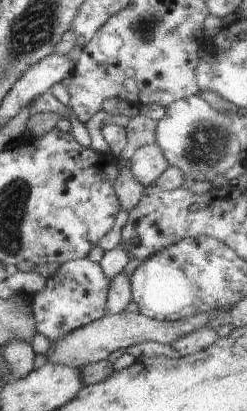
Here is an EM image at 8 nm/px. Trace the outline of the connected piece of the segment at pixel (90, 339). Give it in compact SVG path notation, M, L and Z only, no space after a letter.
M127 310L117 315L105 314L101 319L68 333L64 338L58 339L56 342L52 342L49 351L44 355L48 358L48 361L54 364L81 368L82 366L106 360L114 351L126 349L145 341L171 345L176 339L180 339L182 335L188 335L188 333L206 326L206 323L208 323L208 314L196 314L194 317L178 319L178 321L156 320L145 317L139 312L130 313Z

